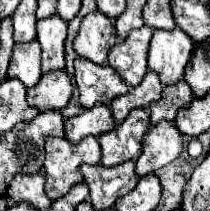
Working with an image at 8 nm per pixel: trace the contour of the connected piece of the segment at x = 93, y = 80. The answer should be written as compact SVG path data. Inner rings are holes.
M76 57L76 85L80 93L80 105L84 109L96 103L110 103L118 95L128 91L128 85L108 65L96 65L84 57Z

